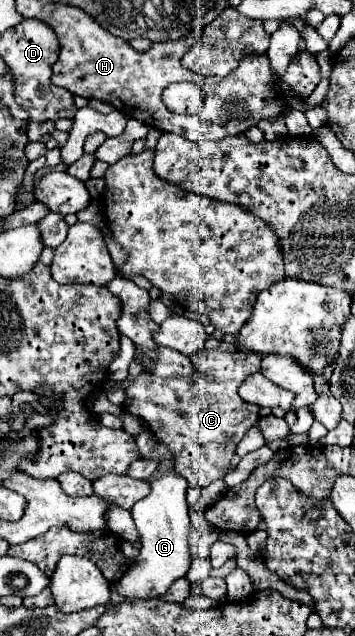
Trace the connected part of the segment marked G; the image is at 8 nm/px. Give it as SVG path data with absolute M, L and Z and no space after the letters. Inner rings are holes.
M166 473L160 479L150 483L152 491L148 497L138 501L132 509L134 523L140 533L140 555L136 557L136 563L124 573L124 577L118 581L118 591L128 601L140 601L140 599L156 599L168 591L168 587L184 577L190 567L190 515L188 515L188 503L186 503L186 481L176 473Z

